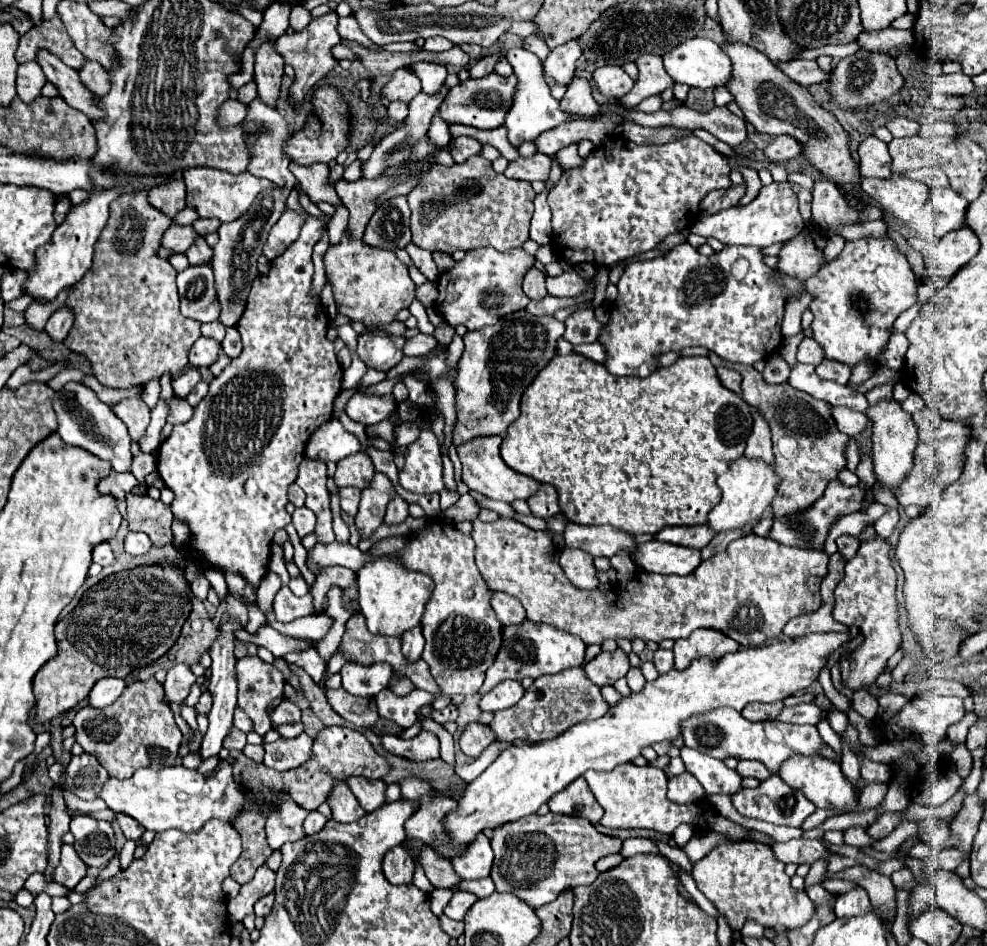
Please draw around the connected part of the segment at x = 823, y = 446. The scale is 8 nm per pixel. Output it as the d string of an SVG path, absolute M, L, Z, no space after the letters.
M709 353L709 359L713 365L725 365L741 373L743 377L743 399L757 407L763 417L771 425L773 435L773 453L775 453L775 473L781 477L781 485L777 487L777 497L773 499L773 513L783 517L797 511L807 509L809 505L819 499L827 487L829 481L837 479L837 473L845 469L845 443L847 435L839 433L835 427L835 421L831 417L831 411L825 401L813 399L803 391L797 391L789 387L789 383L769 385L763 381L761 373L757 373L753 367L747 365L733 365L725 363L715 357L715 353Z

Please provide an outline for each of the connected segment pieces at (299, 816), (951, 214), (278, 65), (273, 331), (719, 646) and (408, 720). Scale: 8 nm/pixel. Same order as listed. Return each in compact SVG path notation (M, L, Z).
M279 793L279 799L281 799L281 809L271 811L265 825L267 843L271 845L271 849L279 849L287 841L297 841L305 837L303 821L309 815L309 811L293 803L287 793Z
M931 189L929 201L935 213L935 237L943 237L965 225L967 201L961 199L953 189Z
M275 39L263 41L255 49L255 83L263 103L275 107L283 77L283 57L275 51Z
M309 215L299 237L283 255L271 261L269 273L255 277L245 313L236 325L243 339L241 355L209 383L209 391L193 409L193 417L183 425L175 425L171 437L159 447L157 471L165 487L175 493L171 505L173 515L191 529L191 549L197 557L215 567L235 571L249 581L253 589L259 587L267 573L273 533L291 523L291 515L285 511L287 489L297 479L297 467L305 457L307 439L321 423L331 419L333 401L341 391L343 369L337 363L333 343L325 337L329 315L319 297L311 295L311 253L315 243L323 237L327 221L329 215L325 215L325 219Z
M697 629L687 639L677 639L673 647L675 669L685 669L693 659L719 659L723 653L735 653L739 645L715 629Z
M383 689L377 697L377 709L379 709L379 715L383 719L389 719L393 721L395 725L403 727L403 729L409 729L413 723L415 723L415 713L423 707L423 705L431 704L433 701L433 695L429 693L414 689L413 693L405 695L405 697L399 697L395 695L393 691L387 691Z

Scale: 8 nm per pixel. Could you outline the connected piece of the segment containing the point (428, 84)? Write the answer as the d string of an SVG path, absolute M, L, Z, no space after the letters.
M409 63L411 71L415 71L423 83L423 93L427 95L437 95L441 91L441 85L447 77L447 69L443 65L435 63Z

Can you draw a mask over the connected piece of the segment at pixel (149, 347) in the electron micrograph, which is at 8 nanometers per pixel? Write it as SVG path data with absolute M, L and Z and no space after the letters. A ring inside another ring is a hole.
M123 193L111 203L109 209L109 221L95 243L93 265L87 275L69 291L65 301L75 317L73 327L65 339L65 347L91 363L91 373L103 387L145 387L145 383L151 379L161 379L165 373L175 375L183 371L183 367L189 363L189 347L201 337L201 323L185 319L179 313L179 295L175 285L177 271L169 261L157 255L159 241L163 231L167 231L171 225L171 219L155 217L155 207L147 203L147 193Z

